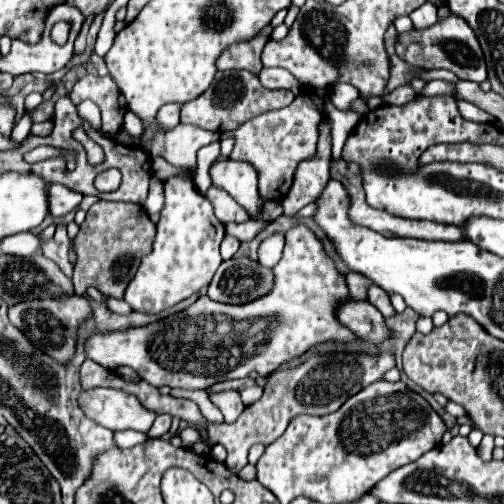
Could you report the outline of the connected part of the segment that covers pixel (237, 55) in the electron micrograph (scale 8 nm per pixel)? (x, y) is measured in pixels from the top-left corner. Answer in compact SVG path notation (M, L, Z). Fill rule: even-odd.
M267 26L267 28L263 28L263 32L259 32L259 36L255 36L255 40L227 48L227 52L223 52L223 56L219 56L217 68L219 70L249 70L251 74L259 76L259 72L263 70L261 52L263 52L263 46L271 38L271 30L273 28Z

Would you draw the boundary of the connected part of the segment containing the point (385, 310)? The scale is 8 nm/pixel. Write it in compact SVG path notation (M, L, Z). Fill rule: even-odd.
M371 286L371 296L369 296L369 302L373 306L379 308L379 312L389 318L395 314L395 308L391 306L391 300L389 300L389 294L383 290L383 288L377 288L377 286Z

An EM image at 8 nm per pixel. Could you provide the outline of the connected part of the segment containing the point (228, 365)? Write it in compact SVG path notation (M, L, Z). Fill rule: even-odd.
M297 224L285 234L283 258L273 268L273 288L265 296L247 304L223 304L211 300L209 296L199 296L199 300L187 310L149 326L129 328L123 332L93 334L87 340L87 358L99 362L109 370L115 370L117 366L129 366L149 384L171 388L205 390L215 382L247 378L251 372L269 376L279 370L279 366L299 358L317 344L357 342L359 336L337 320L337 310L343 302L347 302L347 298L349 288L345 282L345 274L335 268L335 262L327 256L323 242L305 224Z

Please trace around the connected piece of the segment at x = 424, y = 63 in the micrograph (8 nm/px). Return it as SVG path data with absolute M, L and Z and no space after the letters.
M449 16L447 20L437 22L435 26L423 32L413 30L409 34L399 34L395 48L397 54L411 66L419 66L425 70L445 68L457 74L461 80L473 80L473 82L483 82L483 78L487 78L487 64L479 48L479 40L469 28L469 24L465 20L459 20L457 16Z

